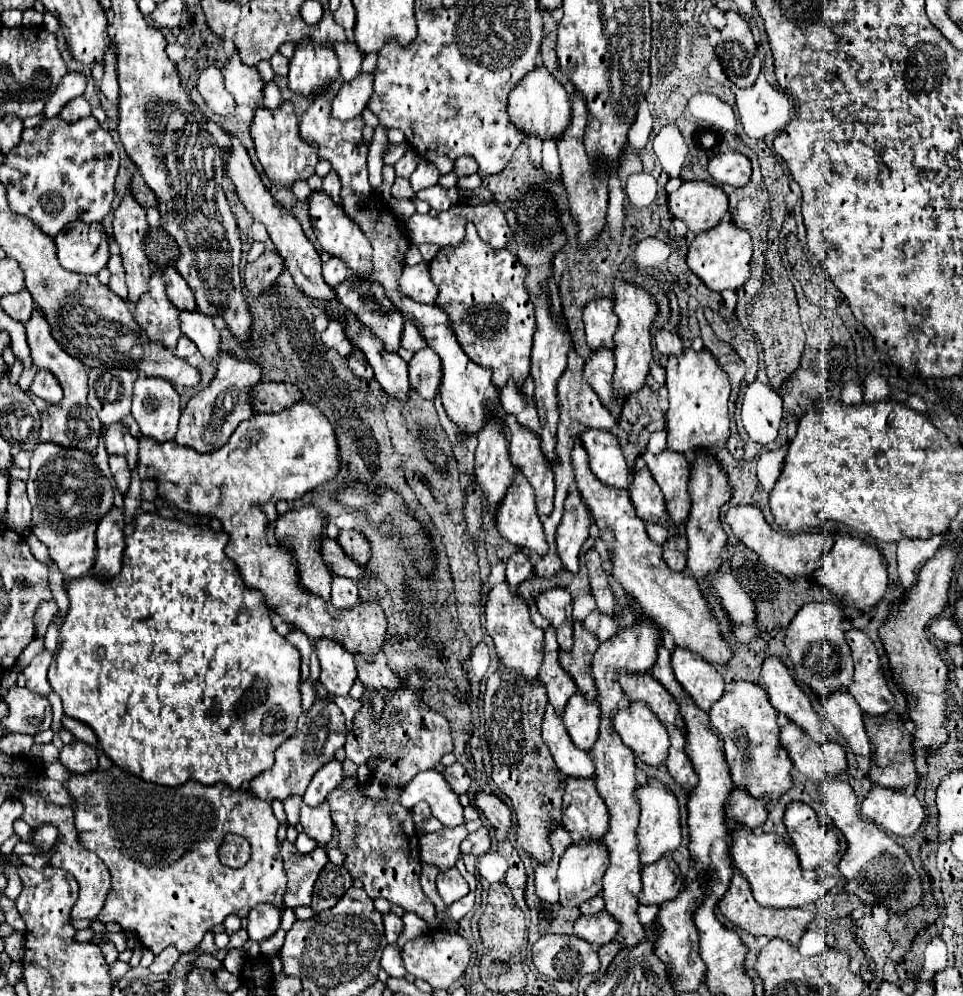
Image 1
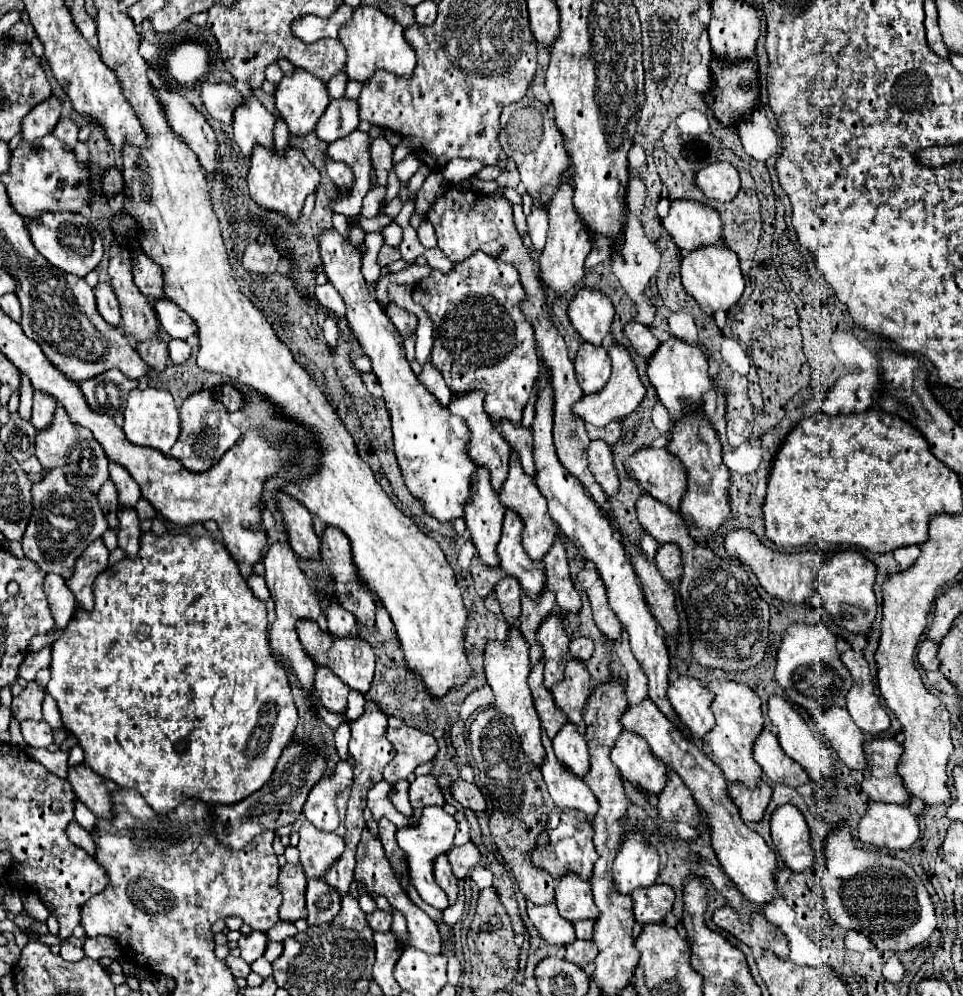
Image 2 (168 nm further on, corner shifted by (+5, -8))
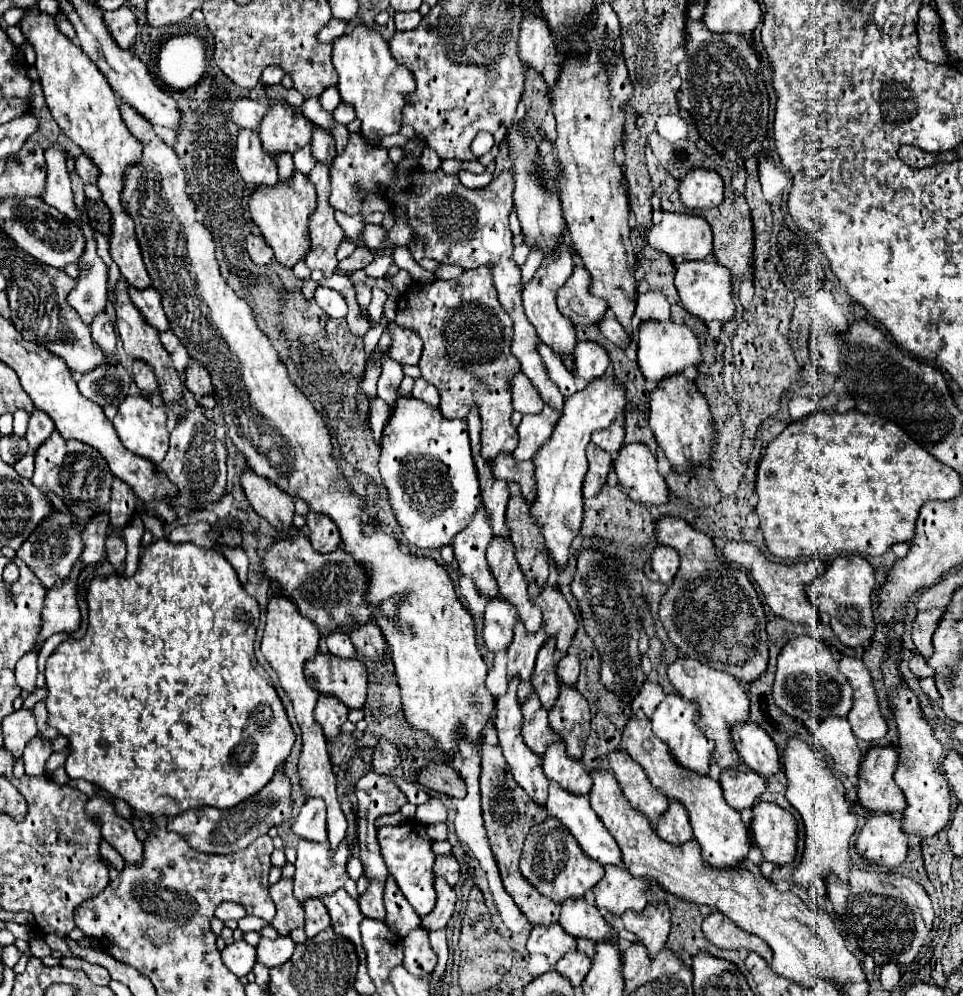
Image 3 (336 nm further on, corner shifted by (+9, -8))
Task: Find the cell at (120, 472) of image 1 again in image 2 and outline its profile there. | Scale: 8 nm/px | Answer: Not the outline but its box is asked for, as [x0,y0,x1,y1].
[98,479,118,531]

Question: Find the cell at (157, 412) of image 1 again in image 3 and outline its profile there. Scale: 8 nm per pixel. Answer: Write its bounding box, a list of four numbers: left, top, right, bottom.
[114,395,168,463]

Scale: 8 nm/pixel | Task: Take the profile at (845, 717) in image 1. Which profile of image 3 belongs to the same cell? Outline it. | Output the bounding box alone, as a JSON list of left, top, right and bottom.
[816,717,860,777]

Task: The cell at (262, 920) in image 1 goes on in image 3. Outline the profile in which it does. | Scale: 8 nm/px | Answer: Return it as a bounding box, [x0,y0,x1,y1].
[222,939,256,977]

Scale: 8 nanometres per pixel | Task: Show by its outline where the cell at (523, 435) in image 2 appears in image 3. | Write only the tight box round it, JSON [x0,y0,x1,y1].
[492,455,534,503]

